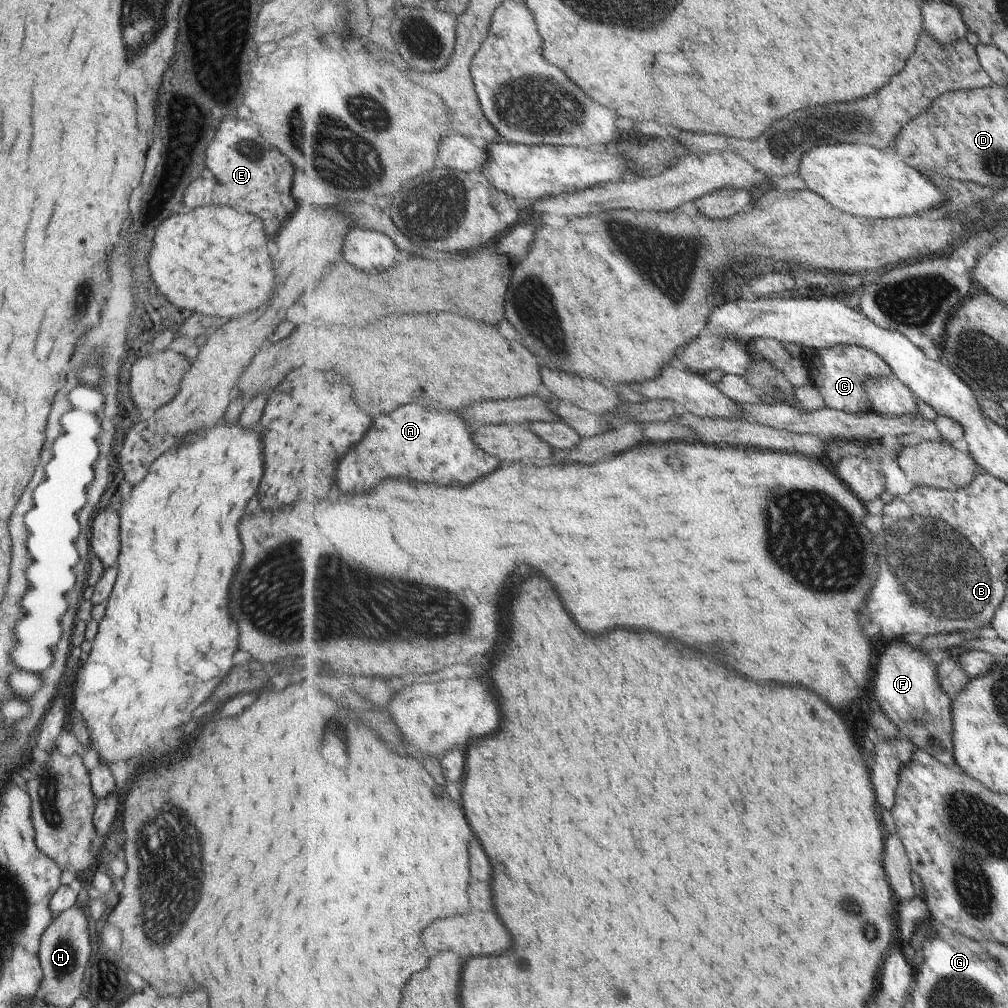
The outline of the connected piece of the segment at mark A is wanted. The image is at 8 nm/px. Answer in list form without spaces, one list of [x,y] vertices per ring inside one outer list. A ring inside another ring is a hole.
[[[423,405],[399,406],[397,411],[391,414],[383,414],[375,420],[377,424],[373,430],[367,430],[363,436],[363,442],[347,452],[343,456],[343,462],[339,462],[337,470],[337,486],[341,492],[347,494],[365,494],[375,490],[381,480],[385,478],[409,478],[409,480],[421,480],[421,482],[431,482],[431,484],[441,484],[441,486],[451,486],[451,480],[459,482],[461,486],[469,486],[477,482],[477,478],[483,478],[487,474],[493,474],[495,468],[503,464],[500,458],[488,455],[478,448],[475,441],[463,442],[463,438],[469,438],[469,425],[461,419],[457,412],[444,411],[439,409],[429,409]]]

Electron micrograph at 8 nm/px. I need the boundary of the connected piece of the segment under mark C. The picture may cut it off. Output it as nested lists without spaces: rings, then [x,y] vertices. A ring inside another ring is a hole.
[[[837,345],[833,348],[813,349],[815,357],[810,359],[802,354],[810,366],[814,384],[825,402],[825,406],[849,414],[876,412],[866,391],[866,383],[870,379],[889,377],[894,374],[892,368],[879,354],[859,345]]]

